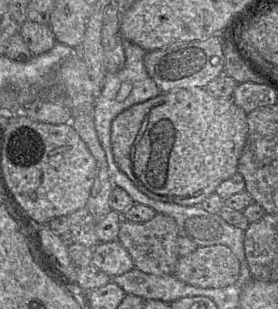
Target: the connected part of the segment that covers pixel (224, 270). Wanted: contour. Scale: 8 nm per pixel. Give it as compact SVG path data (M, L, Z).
M225 245L197 247L191 254L179 257L173 275L200 288L225 288L234 284L240 273L240 262Z

